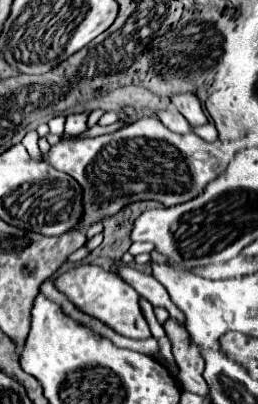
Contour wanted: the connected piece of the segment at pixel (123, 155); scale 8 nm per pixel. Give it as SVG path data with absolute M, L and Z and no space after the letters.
M143 117L137 119L135 123L129 123L125 127L121 127L115 133L109 135L101 135L101 137L93 137L93 139L77 139L77 141L61 141L57 145L51 147L49 155L45 155L43 159L47 163L51 163L57 171L69 173L81 187L83 187L83 219L77 225L79 231L87 229L91 223L101 221L105 215L115 215L119 209L123 209L125 205L133 203L133 201L143 201L143 199L153 199L163 203L165 207L173 207L173 205L181 205L187 203L189 199L195 199L197 195L201 195L201 191L205 191L205 187L209 185L209 181L217 179L229 165L229 161L233 159L235 151L237 151L239 143L207 143L201 137L197 137L193 131L185 133L185 135L177 135L173 131L169 131L167 127L163 127L163 123L159 119L153 117Z

